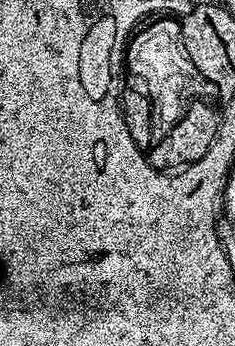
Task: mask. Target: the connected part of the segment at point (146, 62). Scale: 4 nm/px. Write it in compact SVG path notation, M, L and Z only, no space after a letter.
M174 17L154 19L132 35L125 53L128 77L143 84L151 106L152 143L161 141L169 134L190 102L209 98L209 95L217 90L217 86L208 82L187 56L180 26L181 22Z

